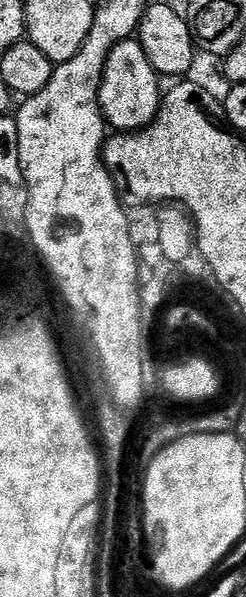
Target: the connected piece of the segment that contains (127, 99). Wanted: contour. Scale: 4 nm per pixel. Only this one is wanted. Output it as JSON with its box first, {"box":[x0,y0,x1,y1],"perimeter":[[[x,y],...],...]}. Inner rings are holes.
{"box":[100,39,162,135],"perimeter":[[[129,39],[118,43],[106,61],[104,78],[100,84],[100,107],[104,111],[107,124],[124,135],[132,135],[147,129],[156,120],[162,100],[161,78],[150,63],[146,51],[139,40]]]}

